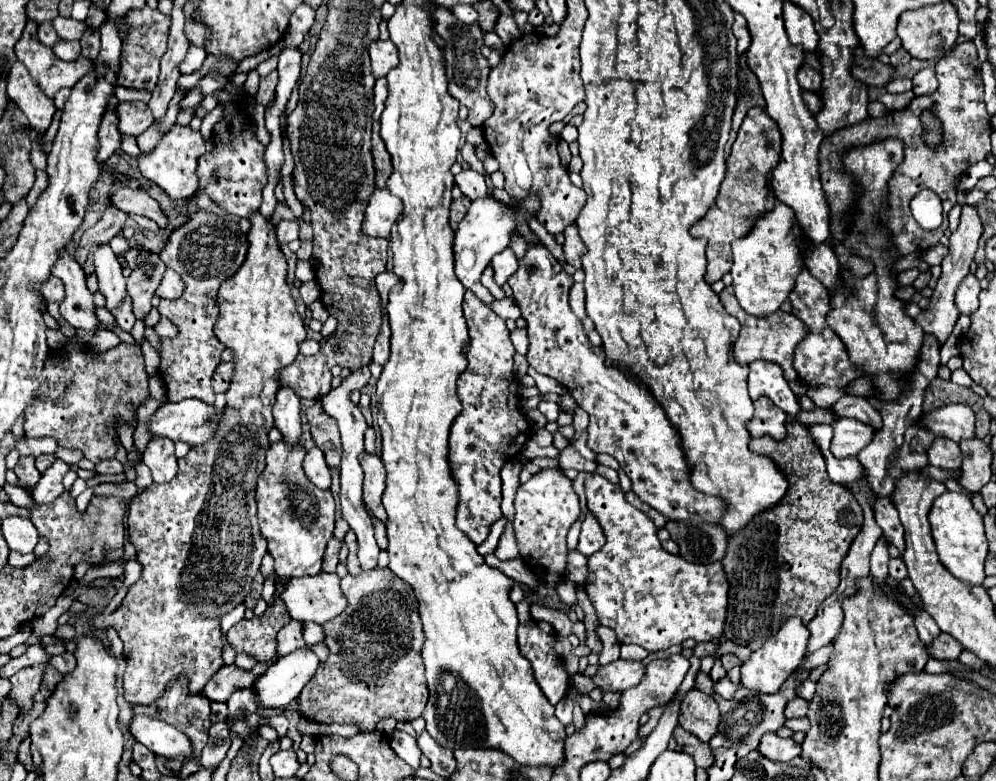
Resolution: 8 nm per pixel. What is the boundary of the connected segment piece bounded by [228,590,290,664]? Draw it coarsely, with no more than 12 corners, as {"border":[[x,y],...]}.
{"border":[[274,594],[266,614],[228,630],[236,652],[274,664],[276,632],[290,622]]}

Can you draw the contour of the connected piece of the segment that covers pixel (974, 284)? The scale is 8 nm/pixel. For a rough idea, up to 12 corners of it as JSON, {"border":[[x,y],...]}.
{"border":[[968,274],[956,290],[962,314],[978,310],[978,278]]}

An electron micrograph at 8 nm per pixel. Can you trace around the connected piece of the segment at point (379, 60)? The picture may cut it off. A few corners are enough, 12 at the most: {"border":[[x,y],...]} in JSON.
{"border":[[390,40],[370,44],[372,74],[384,78],[398,66],[398,50]]}

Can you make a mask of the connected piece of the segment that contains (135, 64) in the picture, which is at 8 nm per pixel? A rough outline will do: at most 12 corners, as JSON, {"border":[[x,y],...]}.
{"border":[[126,12],[118,86],[152,92],[170,16]]}

